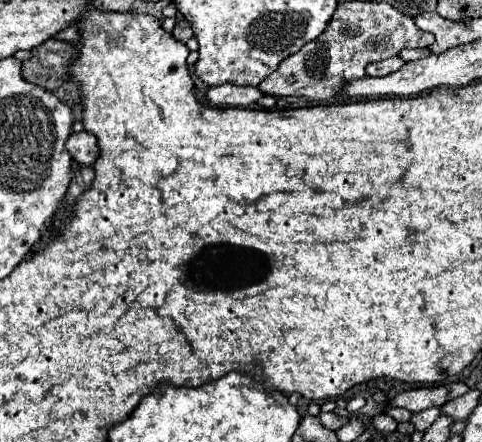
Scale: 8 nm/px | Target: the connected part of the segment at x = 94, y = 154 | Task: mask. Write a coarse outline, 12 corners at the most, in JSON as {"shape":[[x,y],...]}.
{"shape":[[73,133],[67,151],[81,165],[93,165],[99,157],[97,137]]}

